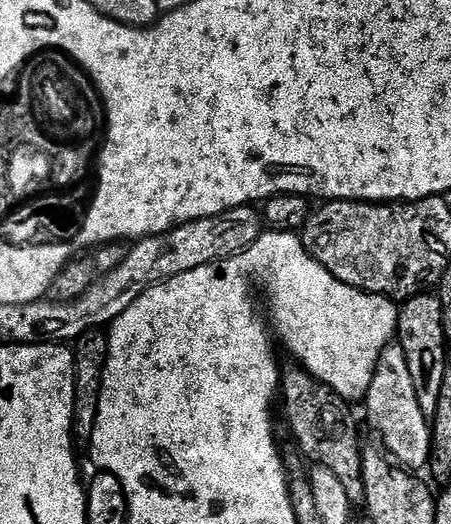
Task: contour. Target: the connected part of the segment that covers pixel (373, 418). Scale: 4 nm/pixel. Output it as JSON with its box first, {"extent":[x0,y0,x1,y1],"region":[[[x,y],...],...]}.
{"extent":[364,342,430,470],"region":[[[392,342],[382,351],[382,357],[374,371],[372,386],[366,392],[364,407],[370,415],[371,426],[378,431],[377,439],[381,447],[385,448],[401,467],[419,470],[418,468],[425,469],[429,465],[430,420],[420,410],[416,386],[412,386],[412,373],[408,371],[408,362],[401,344]]]}

